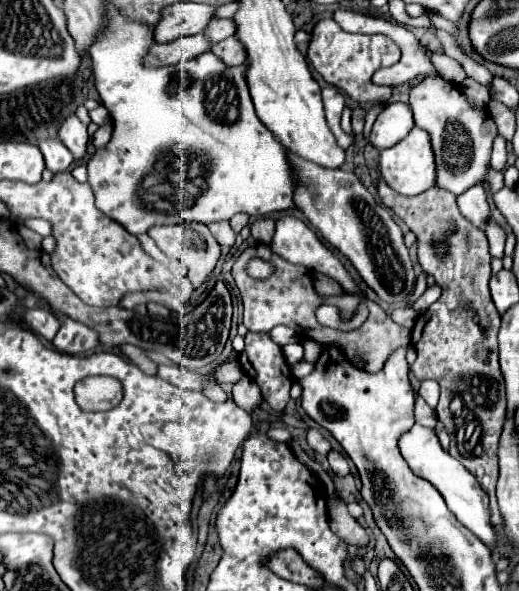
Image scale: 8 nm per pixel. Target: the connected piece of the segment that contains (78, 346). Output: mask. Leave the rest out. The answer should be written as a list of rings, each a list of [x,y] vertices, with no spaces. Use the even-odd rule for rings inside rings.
[[[55,313],[61,321],[61,329],[57,333],[57,337],[53,339],[53,345],[57,347],[57,351],[67,353],[67,355],[75,355],[75,353],[85,353],[89,349],[93,349],[95,345],[99,345],[97,341],[97,333],[93,329],[89,329],[83,323],[77,323],[65,315]]]

